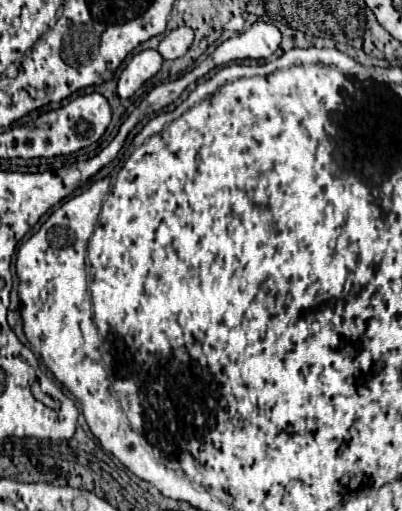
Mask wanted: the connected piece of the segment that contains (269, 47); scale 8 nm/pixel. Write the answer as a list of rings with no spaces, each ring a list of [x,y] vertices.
[[[254,22],[240,36],[222,42],[216,48],[216,54],[210,56],[210,62],[214,62],[214,66],[222,66],[232,60],[270,58],[274,56],[278,46],[280,46],[280,30],[276,30],[276,26],[266,22]]]

